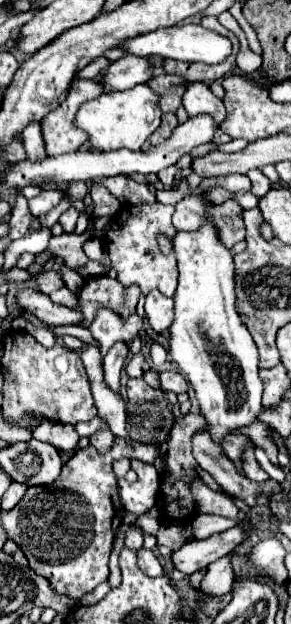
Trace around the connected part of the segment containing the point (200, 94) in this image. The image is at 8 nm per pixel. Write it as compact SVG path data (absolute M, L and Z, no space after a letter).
M190 82L186 86L182 104L188 112L188 116L196 114L212 114L214 120L220 124L226 118L226 108L220 98L212 94L212 90L204 82Z

